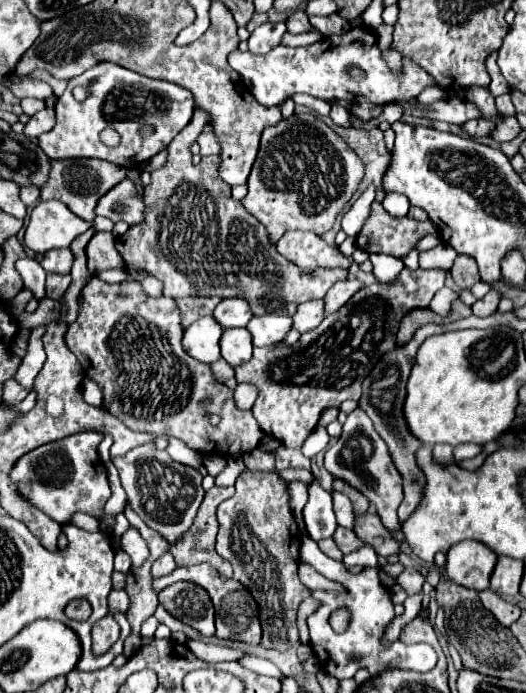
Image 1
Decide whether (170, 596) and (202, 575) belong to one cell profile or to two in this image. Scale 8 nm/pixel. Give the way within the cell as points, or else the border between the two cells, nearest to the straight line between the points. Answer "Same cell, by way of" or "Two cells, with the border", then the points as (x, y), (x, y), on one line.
Two cells, with the border (158, 592), (173, 583), (181, 581), (192, 581), (194, 584), (203, 587), (209, 593), (214, 605), (216, 613), (215, 634)

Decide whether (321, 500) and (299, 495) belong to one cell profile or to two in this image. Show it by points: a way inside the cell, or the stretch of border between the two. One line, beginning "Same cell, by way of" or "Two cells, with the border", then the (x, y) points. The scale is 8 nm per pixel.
Two cells, with the border (304, 532), (306, 530), (306, 525), (304, 524), (304, 519), (302, 518), (302, 510), (308, 501), (307, 485)

